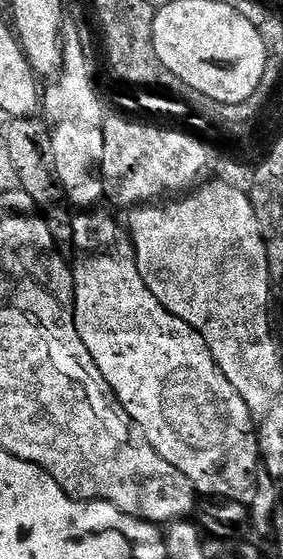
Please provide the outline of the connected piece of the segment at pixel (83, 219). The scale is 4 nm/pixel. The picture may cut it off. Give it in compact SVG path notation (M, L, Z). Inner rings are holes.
M85 211L74 216L75 260L73 271L73 314L79 339L91 351L91 359L99 367L103 379L113 388L117 402L130 415L145 413L141 425L145 428L144 440L171 467L179 467L197 488L202 498L222 497L251 506L256 493L256 469L262 464L261 446L253 428L253 416L247 403L231 387L227 375L215 363L203 335L183 319L171 315L143 283L139 275L133 239L113 217L105 213Z

